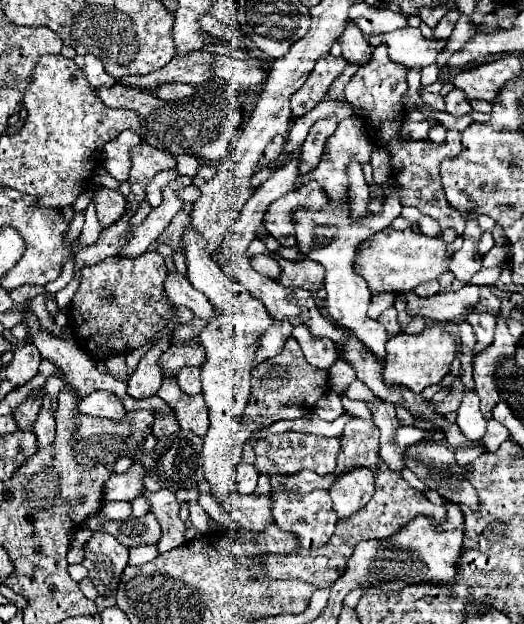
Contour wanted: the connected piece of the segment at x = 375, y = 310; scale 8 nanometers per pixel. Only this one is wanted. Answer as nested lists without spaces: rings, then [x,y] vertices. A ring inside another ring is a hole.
[[[387,292],[387,294],[373,294],[373,300],[371,300],[371,306],[369,306],[369,316],[373,320],[377,320],[381,316],[383,310],[391,308],[395,302],[395,294],[393,292]]]

